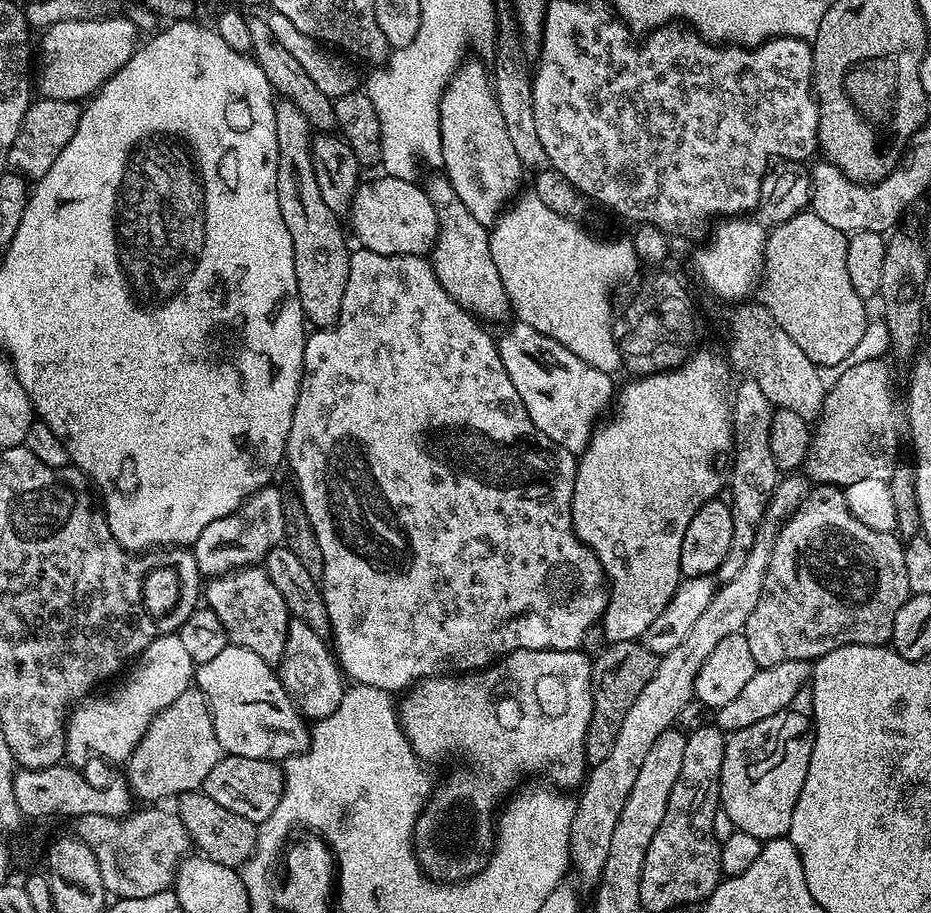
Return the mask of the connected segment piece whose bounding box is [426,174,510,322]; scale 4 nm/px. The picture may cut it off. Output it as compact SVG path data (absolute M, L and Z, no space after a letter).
M443 174L432 176L426 183L426 191L434 210L438 214L440 232L436 235L436 244L430 253L430 263L438 282L463 308L481 321L500 320L509 315L508 295L498 278L498 266L490 258L489 229L458 198L454 186Z

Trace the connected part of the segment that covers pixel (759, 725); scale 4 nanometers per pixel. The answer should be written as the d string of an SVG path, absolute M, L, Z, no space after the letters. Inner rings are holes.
M785 710L754 722L742 730L731 733L724 745L722 774L720 775L720 803L730 816L735 831L754 834L761 842L787 837L790 818L794 818L794 806L798 794L802 794L802 782L806 782L806 770L810 766L812 753L812 733L814 725L807 711Z

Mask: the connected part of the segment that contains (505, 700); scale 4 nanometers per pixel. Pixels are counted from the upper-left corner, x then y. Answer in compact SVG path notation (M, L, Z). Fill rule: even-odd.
M518 650L474 672L423 677L403 693L404 701L398 704L400 725L421 761L429 762L443 752L460 752L469 764L433 791L416 820L414 847L427 876L455 882L475 876L484 867L494 844L496 800L503 801L517 787L519 776L543 778L560 790L583 785L589 767L586 734L592 717L592 660L587 654L584 650Z

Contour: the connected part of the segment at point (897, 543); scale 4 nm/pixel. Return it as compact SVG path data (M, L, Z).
M822 484L809 491L802 506L782 526L778 542L774 542L774 554L770 554L770 570L766 570L762 598L758 598L758 606L754 606L754 614L750 614L743 633L746 642L750 642L750 654L754 654L757 668L795 660L814 662L819 656L847 644L884 646L892 639L896 611L907 602L909 595L900 536L862 526L850 514L843 491Z

